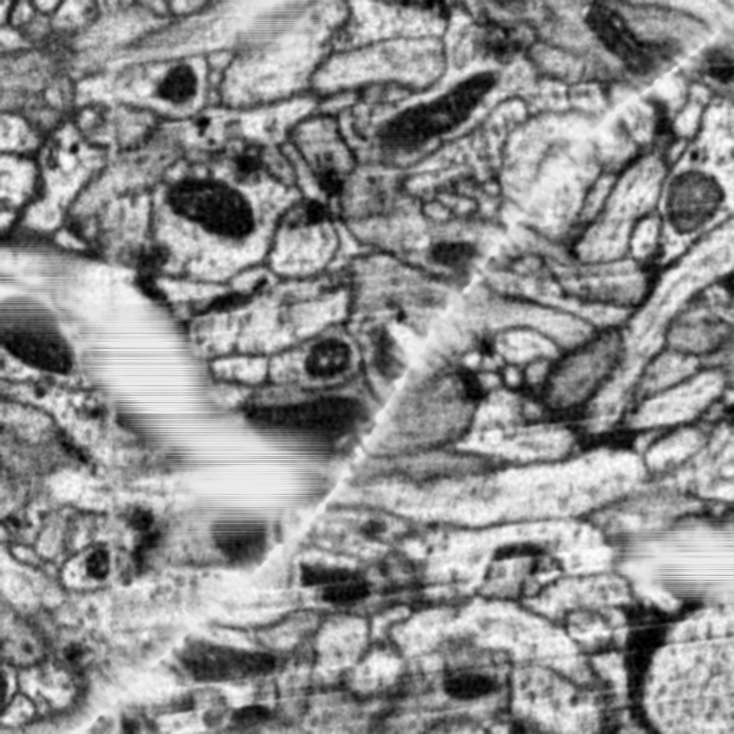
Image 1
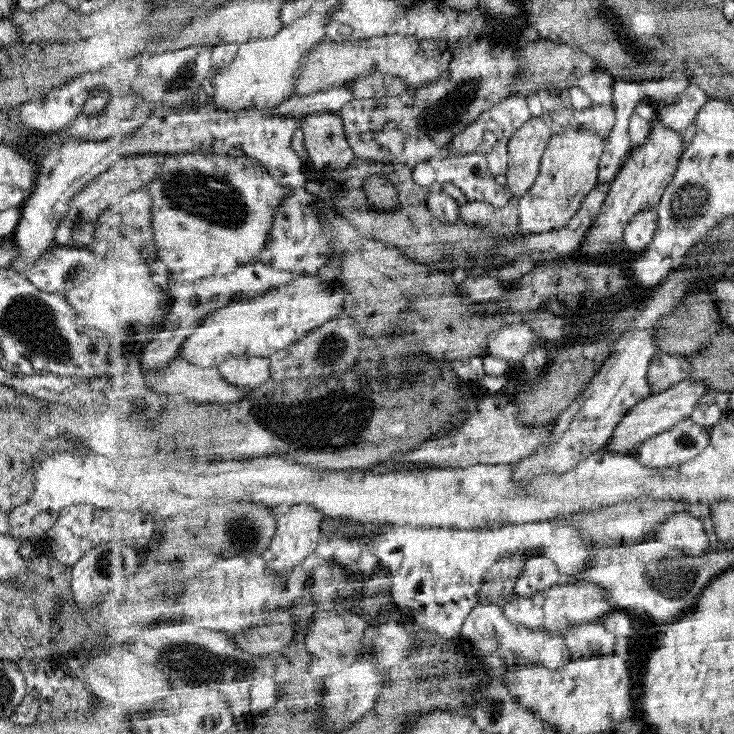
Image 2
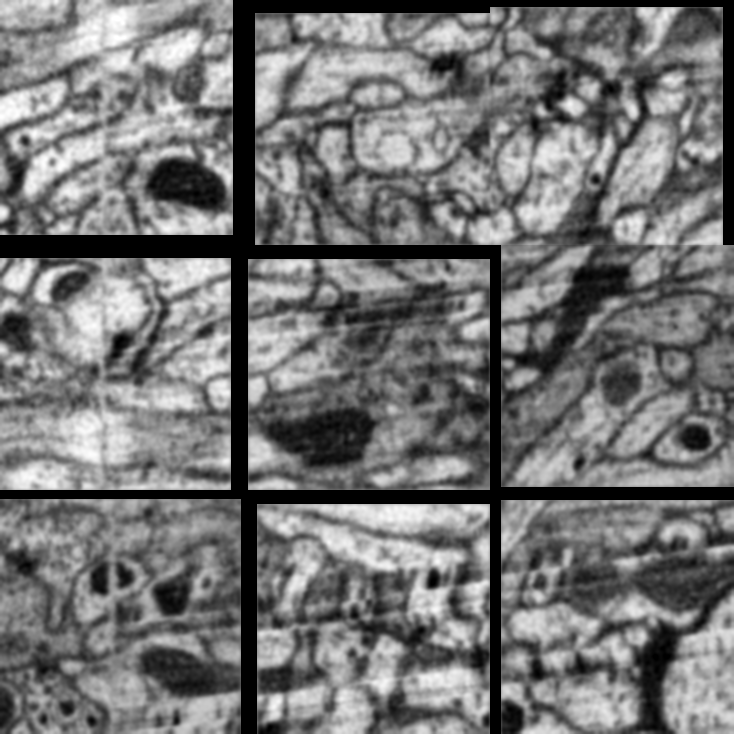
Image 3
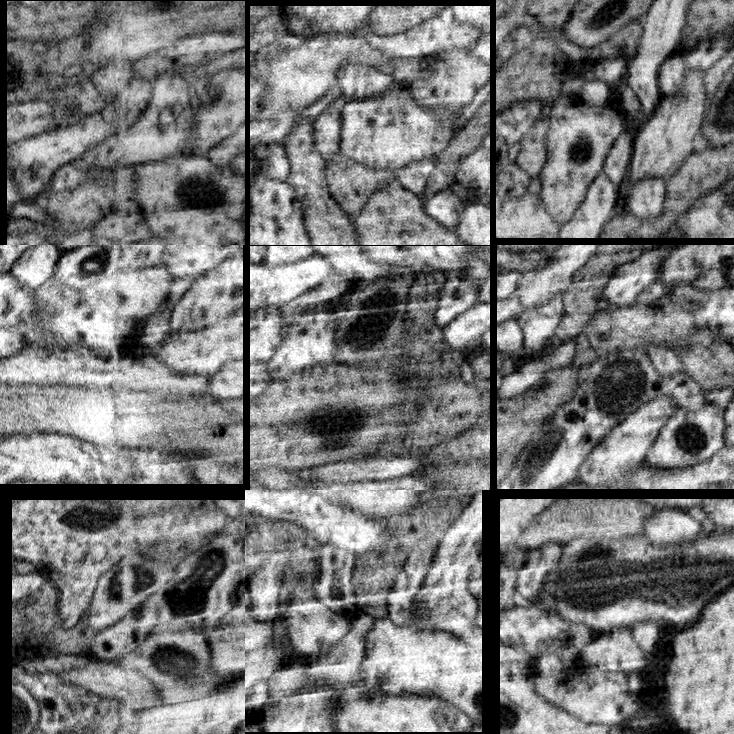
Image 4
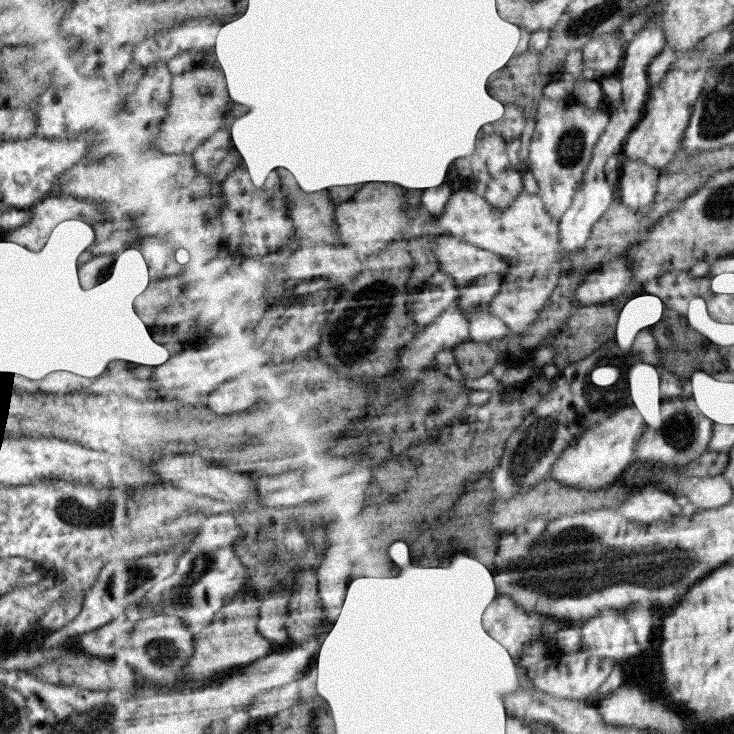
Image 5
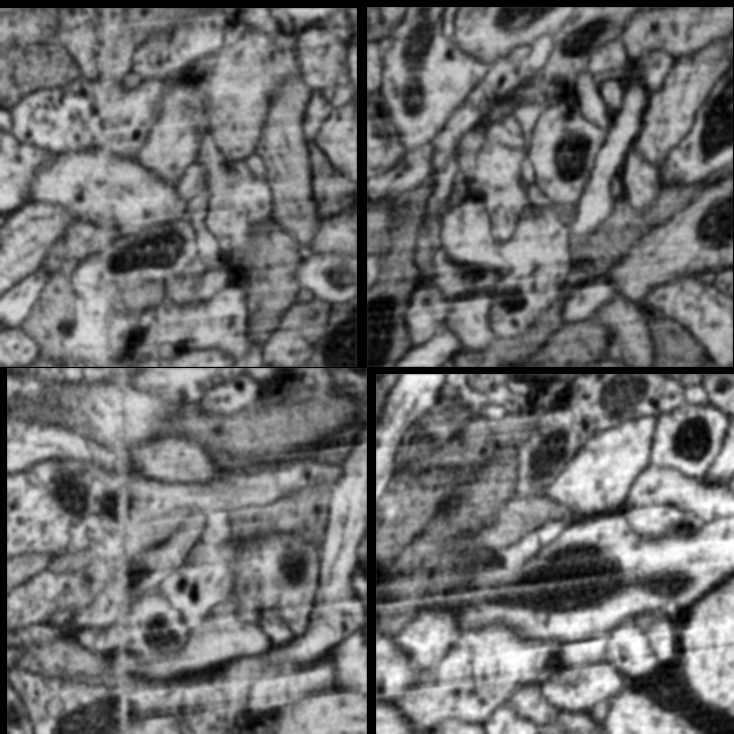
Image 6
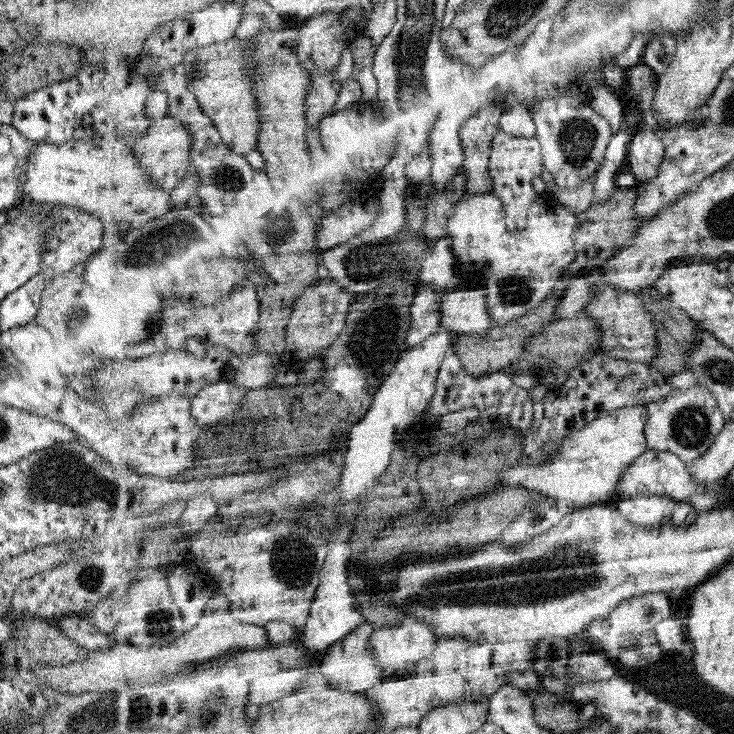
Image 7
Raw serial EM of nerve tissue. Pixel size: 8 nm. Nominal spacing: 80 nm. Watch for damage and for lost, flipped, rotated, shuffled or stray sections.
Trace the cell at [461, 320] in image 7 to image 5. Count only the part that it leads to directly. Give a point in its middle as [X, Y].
[485, 326]

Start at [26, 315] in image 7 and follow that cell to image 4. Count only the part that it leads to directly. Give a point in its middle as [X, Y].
[34, 267]

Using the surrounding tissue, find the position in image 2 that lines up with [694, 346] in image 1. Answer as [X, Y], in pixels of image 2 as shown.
[690, 350]

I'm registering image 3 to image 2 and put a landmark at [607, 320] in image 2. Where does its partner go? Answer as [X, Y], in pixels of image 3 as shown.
[618, 317]

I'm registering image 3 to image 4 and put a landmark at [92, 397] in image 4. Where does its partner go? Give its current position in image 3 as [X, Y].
[80, 415]

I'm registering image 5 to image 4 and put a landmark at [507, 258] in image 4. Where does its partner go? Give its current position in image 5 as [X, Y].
[496, 253]

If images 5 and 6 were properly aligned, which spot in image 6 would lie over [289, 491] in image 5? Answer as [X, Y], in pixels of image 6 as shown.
[291, 485]

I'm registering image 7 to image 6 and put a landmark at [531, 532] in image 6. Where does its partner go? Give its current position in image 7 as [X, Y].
[529, 523]

